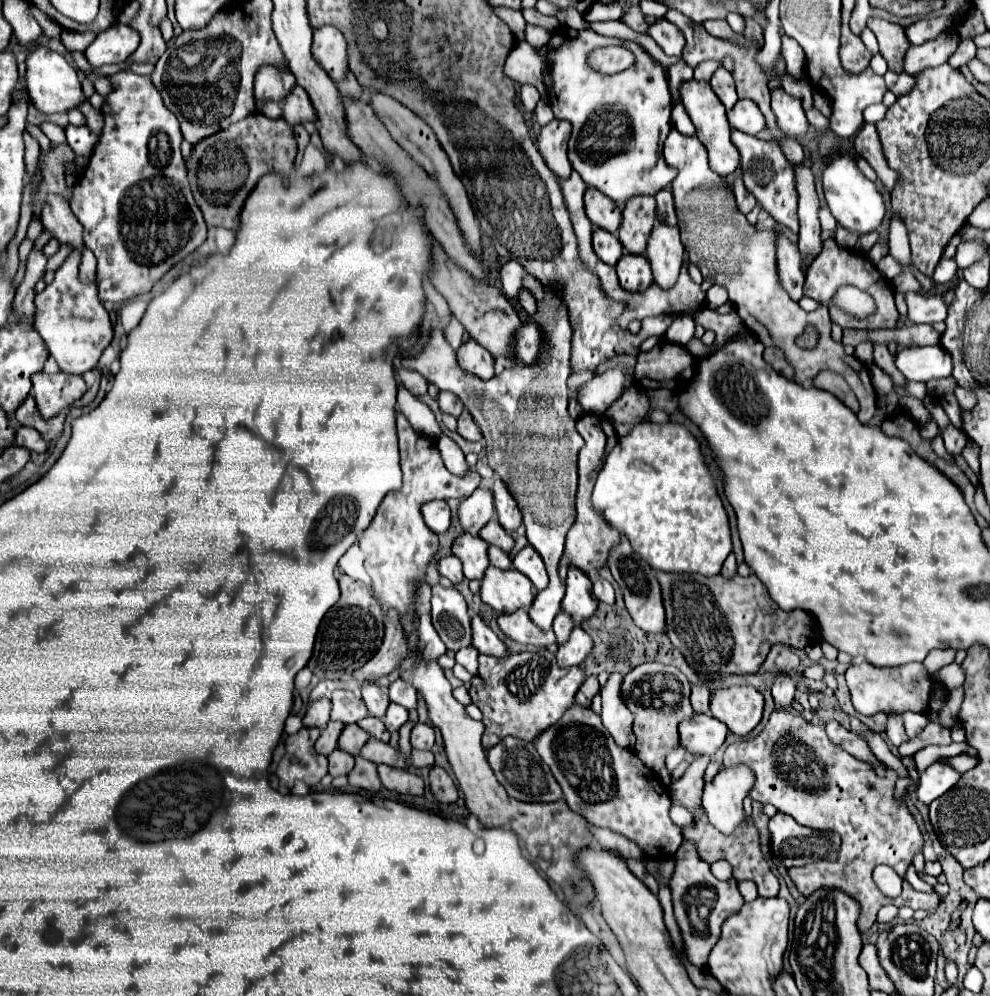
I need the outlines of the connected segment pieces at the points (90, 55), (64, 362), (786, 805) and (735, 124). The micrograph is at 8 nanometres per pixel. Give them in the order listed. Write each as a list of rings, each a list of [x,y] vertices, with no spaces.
[[[113,24],[101,32],[95,42],[85,50],[85,58],[91,66],[125,62],[139,46],[139,32],[127,24]]]
[[[73,250],[65,258],[65,262],[57,268],[55,280],[41,294],[35,296],[37,306],[35,328],[45,340],[49,354],[57,360],[61,372],[67,374],[85,374],[87,370],[93,370],[99,362],[101,352],[109,346],[113,338],[113,326],[109,314],[97,296],[99,294],[97,280],[83,282],[79,278],[79,266],[81,266],[81,252]]]
[[[785,708],[773,710],[767,726],[761,730],[759,736],[745,742],[735,742],[727,746],[723,756],[723,766],[737,766],[747,764],[755,772],[755,786],[751,788],[749,796],[751,800],[757,800],[761,804],[773,804],[779,812],[793,816],[801,826],[809,826],[815,830],[831,830],[841,836],[841,848],[835,862],[829,860],[817,860],[804,866],[789,868],[789,876],[799,888],[801,894],[809,896],[817,888],[839,888],[853,896],[861,904],[861,916],[859,916],[859,930],[865,932],[873,926],[877,920],[879,908],[885,904],[895,906],[909,906],[913,910],[925,908],[935,910],[939,906],[937,894],[925,894],[917,892],[907,880],[903,880],[903,892],[897,898],[885,896],[877,884],[873,882],[873,868],[879,864],[891,866],[901,878],[905,878],[907,868],[913,864],[913,856],[923,848],[923,834],[907,810],[905,800],[901,800],[901,806],[893,806],[895,800],[895,782],[899,780],[899,774],[893,768],[887,768],[887,776],[879,778],[875,774],[875,768],[869,762],[853,758],[849,752],[845,752],[839,744],[833,744],[825,732],[823,722],[807,722],[803,716],[793,714]]]
[[[737,100],[737,104],[727,112],[727,120],[731,128],[753,136],[765,128],[765,118],[751,100]]]

